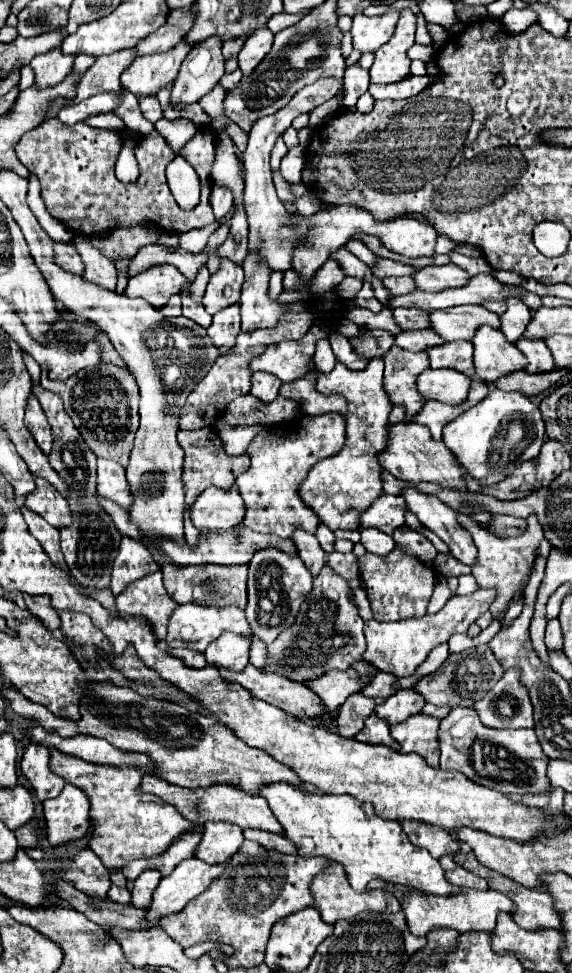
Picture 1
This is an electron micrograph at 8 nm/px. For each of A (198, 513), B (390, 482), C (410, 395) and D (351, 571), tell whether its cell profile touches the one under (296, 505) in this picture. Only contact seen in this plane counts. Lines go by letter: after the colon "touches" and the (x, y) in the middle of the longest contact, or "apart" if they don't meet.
A: touches (242, 501)
B: apart
C: apart
D: apart

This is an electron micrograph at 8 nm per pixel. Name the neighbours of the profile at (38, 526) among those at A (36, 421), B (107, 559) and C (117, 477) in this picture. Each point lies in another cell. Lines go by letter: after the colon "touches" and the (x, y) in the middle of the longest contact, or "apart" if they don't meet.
A: apart
B: touches (60, 547)
C: apart

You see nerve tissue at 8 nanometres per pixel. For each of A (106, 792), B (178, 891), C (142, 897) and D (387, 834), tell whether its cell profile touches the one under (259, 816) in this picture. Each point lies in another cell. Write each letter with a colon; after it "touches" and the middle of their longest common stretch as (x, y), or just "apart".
A: touches (165, 801)
B: apart
C: apart
D: touches (272, 812)

